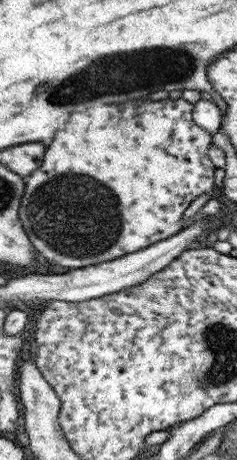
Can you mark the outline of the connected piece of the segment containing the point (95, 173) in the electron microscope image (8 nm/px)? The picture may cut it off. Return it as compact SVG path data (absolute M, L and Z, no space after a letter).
M147 96L129 100L129 102L121 102L121 104L111 104L111 106L103 106L101 108L87 108L83 112L77 112L73 116L69 116L63 124L63 130L55 132L55 138L49 142L49 146L45 148L45 156L43 162L39 164L39 168L33 170L27 180L25 180L25 188L21 195L21 203L17 211L17 218L23 226L25 236L31 242L33 248L49 262L61 266L62 270L80 269L88 267L100 262L115 260L123 255L147 248L151 244L155 244L173 234L177 234L182 229L183 210L191 204L194 198L199 194L212 194L213 188L213 172L215 167L207 156L207 150L211 145L211 134L203 128L195 125L191 119L192 104L185 102L179 98L175 100L162 99L153 101Z

